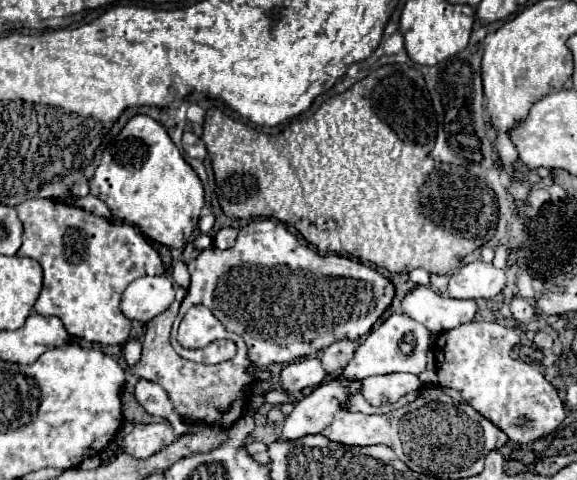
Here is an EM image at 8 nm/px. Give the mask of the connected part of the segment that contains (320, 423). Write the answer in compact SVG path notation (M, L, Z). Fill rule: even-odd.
M342 376L322 382L318 388L314 388L308 396L304 396L304 398L294 406L294 410L290 412L290 416L286 416L284 428L282 428L280 436L278 436L278 442L296 440L296 438L308 436L308 434L320 434L320 432L330 424L330 420L334 420L334 414L336 414L338 410L346 408L348 398L350 398L352 394L358 394L360 390L362 390L360 380L344 380Z

